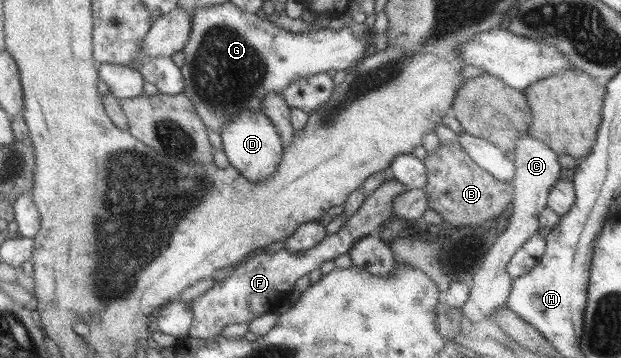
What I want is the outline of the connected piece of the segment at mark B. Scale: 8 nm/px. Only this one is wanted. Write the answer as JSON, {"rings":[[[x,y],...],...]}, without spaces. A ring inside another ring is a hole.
{"rings":[[[453,139],[451,144],[440,144],[437,149],[427,154],[423,161],[426,169],[426,182],[423,191],[426,193],[427,207],[433,209],[444,222],[452,226],[476,226],[483,223],[486,219],[497,217],[507,204],[512,201],[514,191],[509,181],[497,181],[492,175],[489,175],[479,165],[473,163],[473,160],[466,154],[460,143]]]}

